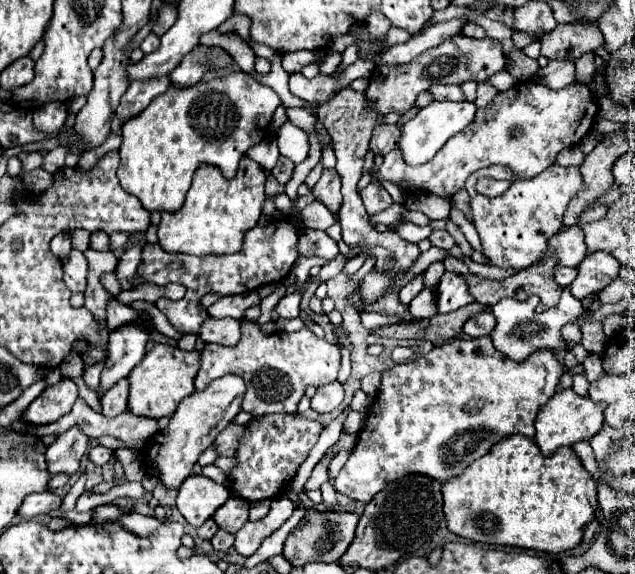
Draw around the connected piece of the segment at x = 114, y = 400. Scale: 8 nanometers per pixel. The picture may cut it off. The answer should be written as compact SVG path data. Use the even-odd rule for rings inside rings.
M123 378L115 386L111 386L111 390L107 390L103 394L103 398L101 398L103 416L111 418L111 416L119 416L121 412L125 412L127 410L127 398L129 398L129 380Z

